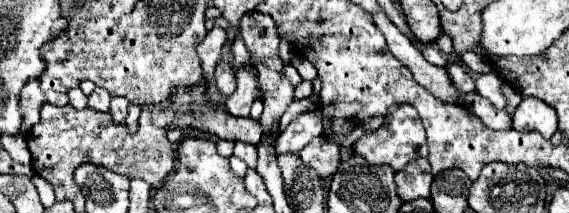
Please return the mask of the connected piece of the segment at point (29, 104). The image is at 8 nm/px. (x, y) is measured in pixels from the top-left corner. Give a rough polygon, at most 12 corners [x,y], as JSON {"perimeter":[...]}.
{"perimeter":[[38,79],[22,89],[26,135],[40,121],[44,103],[68,105],[64,93],[44,93]]}

